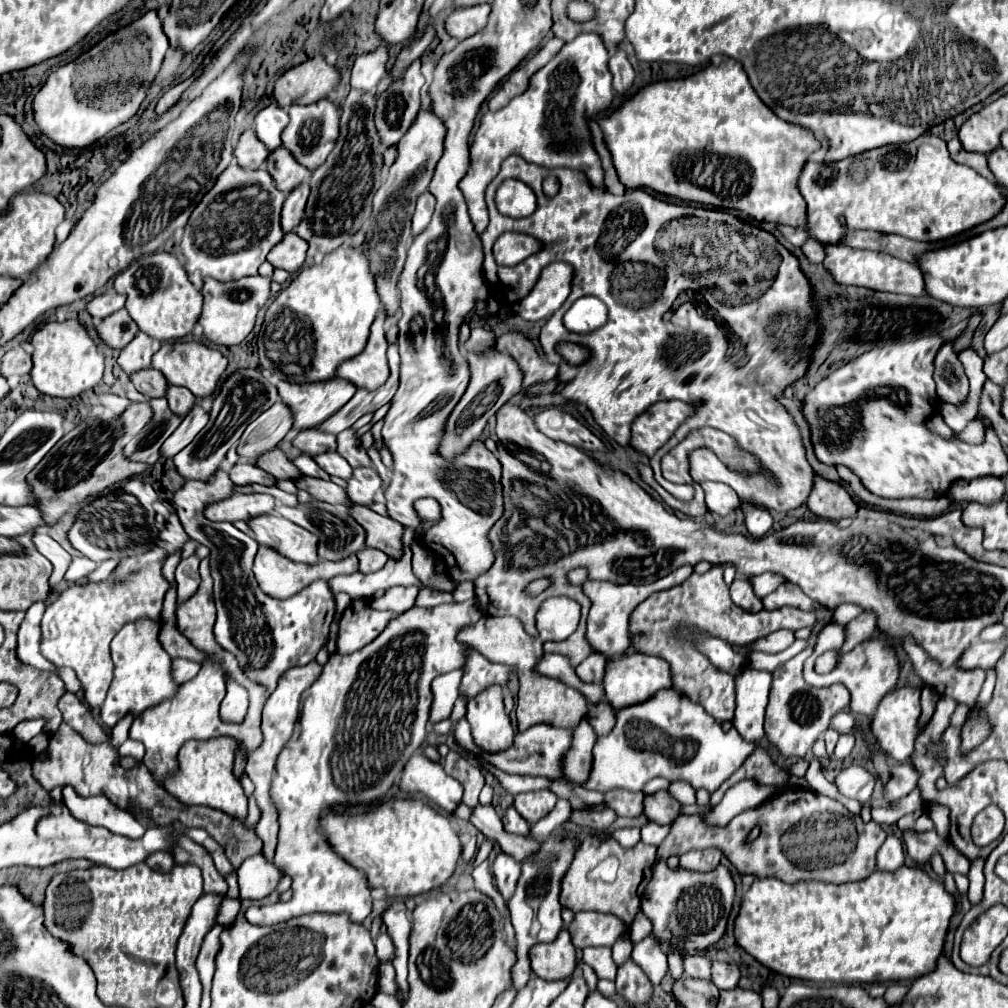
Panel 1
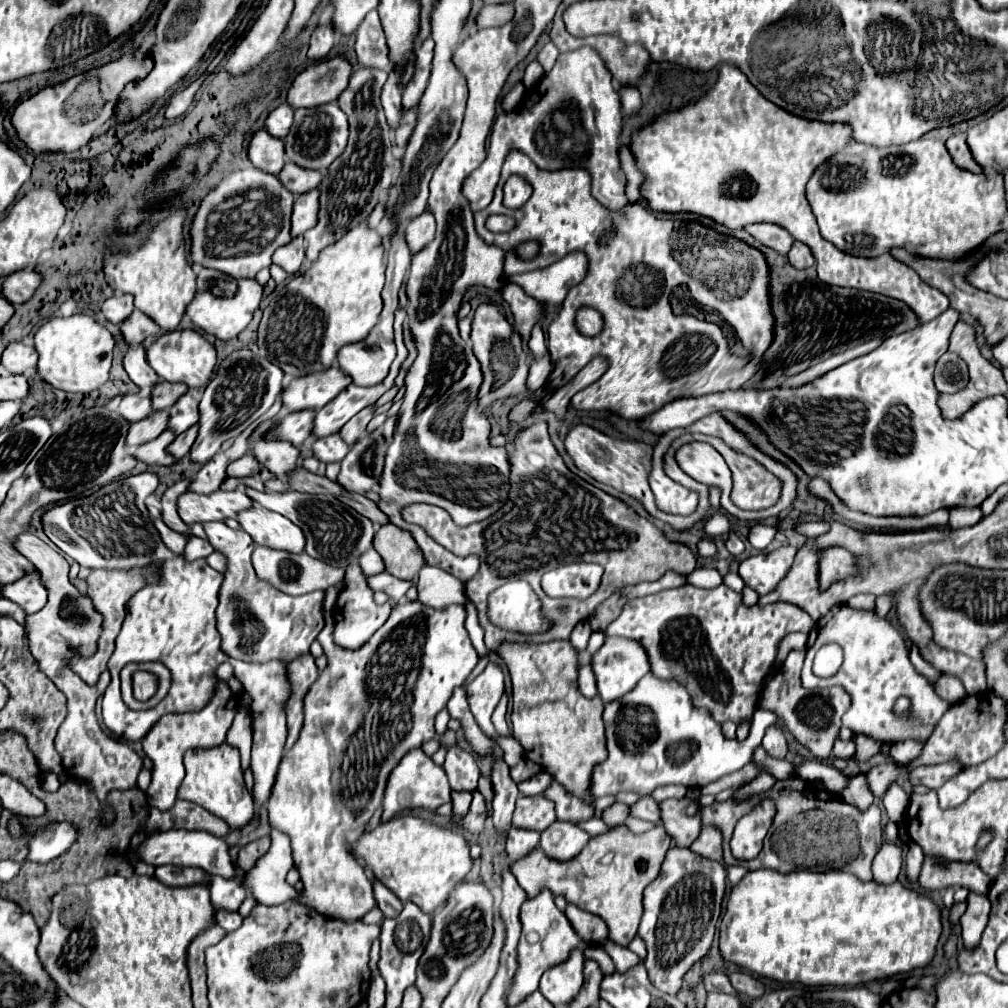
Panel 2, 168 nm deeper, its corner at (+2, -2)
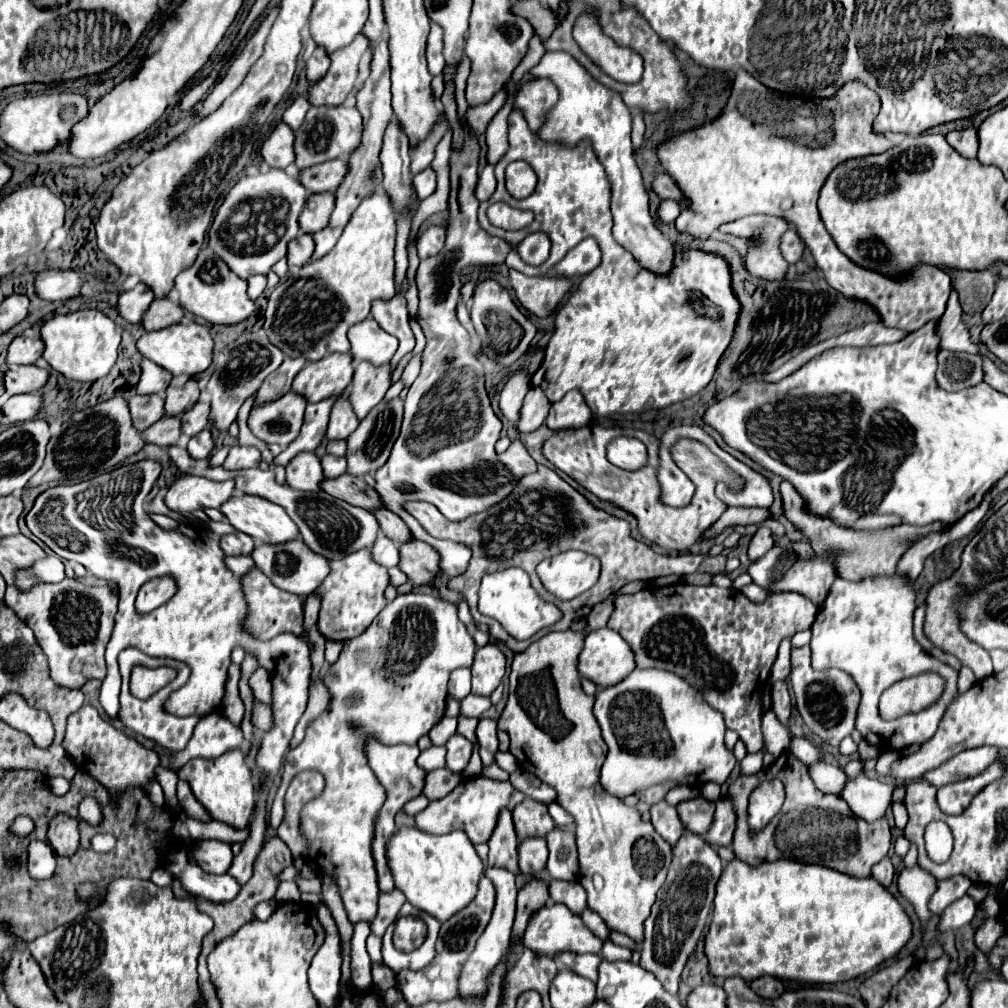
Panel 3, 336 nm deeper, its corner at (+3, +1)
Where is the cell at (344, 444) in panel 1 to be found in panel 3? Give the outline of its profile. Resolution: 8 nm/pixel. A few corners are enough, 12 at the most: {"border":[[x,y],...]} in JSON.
{"border":[[361,362],[351,404],[365,418],[391,386],[391,364]]}

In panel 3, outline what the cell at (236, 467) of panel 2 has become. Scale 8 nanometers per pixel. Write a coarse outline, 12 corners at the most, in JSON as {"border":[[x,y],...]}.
{"border":[[233,446],[227,470],[257,468],[261,452],[255,446]]}

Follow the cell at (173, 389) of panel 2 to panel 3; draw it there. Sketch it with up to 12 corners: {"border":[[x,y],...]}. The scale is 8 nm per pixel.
{"border":[[197,380],[167,388],[167,416],[185,414],[199,400]]}

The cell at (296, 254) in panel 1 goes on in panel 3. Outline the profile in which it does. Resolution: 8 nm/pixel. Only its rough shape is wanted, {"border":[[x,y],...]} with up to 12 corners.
{"border":[[313,236],[289,242],[289,264],[305,266],[313,256]]}

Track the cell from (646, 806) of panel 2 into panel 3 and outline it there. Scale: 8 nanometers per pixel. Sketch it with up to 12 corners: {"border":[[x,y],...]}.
{"border":[[651,808],[655,830],[673,846],[685,832],[677,808]]}

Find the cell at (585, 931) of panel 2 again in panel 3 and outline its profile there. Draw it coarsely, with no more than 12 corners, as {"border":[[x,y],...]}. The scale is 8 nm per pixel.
{"border":[[551,880],[549,896],[573,914],[587,908],[577,880]]}

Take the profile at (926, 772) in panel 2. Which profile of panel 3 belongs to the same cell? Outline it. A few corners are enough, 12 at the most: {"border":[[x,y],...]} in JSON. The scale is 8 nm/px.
{"border":[[971,748],[923,778],[933,786],[985,772],[997,748]]}

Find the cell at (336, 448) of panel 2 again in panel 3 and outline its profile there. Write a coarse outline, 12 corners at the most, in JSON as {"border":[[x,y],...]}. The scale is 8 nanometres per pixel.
{"border":[[343,392],[331,410],[329,440],[347,438],[359,418]]}

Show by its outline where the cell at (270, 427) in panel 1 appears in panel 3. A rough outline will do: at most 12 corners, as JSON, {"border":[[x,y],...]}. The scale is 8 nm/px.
{"border":[[311,452],[287,466],[287,482],[295,490],[321,490],[325,474]]}

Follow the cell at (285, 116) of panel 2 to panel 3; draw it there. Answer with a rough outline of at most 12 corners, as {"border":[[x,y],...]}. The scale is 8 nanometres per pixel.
{"border":[[299,96],[283,114],[283,122],[293,130],[305,120],[311,108],[305,96]]}

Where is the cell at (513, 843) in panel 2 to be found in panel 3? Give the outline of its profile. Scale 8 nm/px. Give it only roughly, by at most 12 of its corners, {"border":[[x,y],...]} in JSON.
{"border":[[519,842],[519,866],[525,876],[547,868],[547,842]]}

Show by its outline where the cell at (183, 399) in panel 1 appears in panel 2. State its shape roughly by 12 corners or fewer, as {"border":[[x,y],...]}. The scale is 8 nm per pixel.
{"border":[[188,393],[170,409],[168,427],[178,435],[200,419]]}

